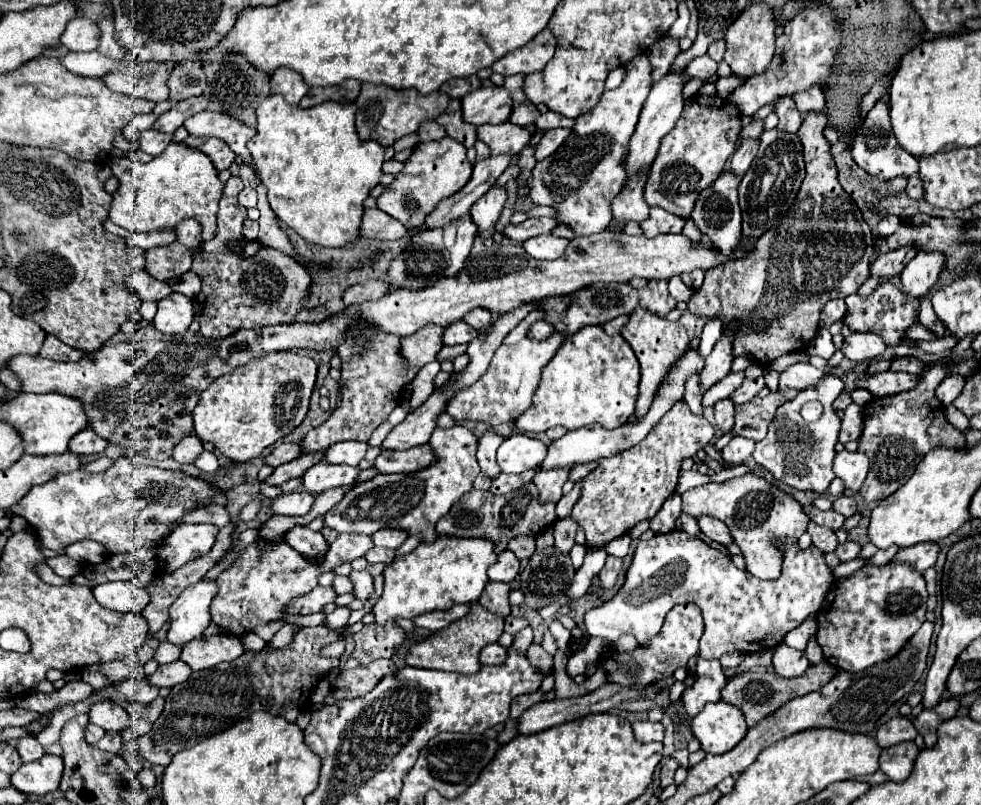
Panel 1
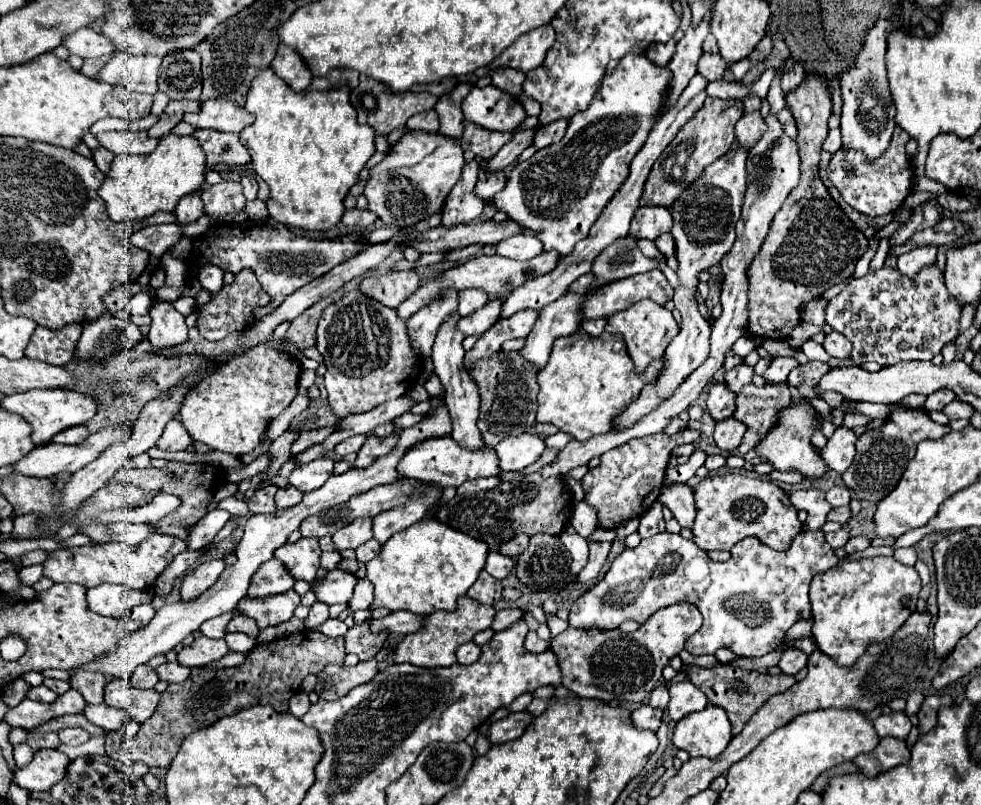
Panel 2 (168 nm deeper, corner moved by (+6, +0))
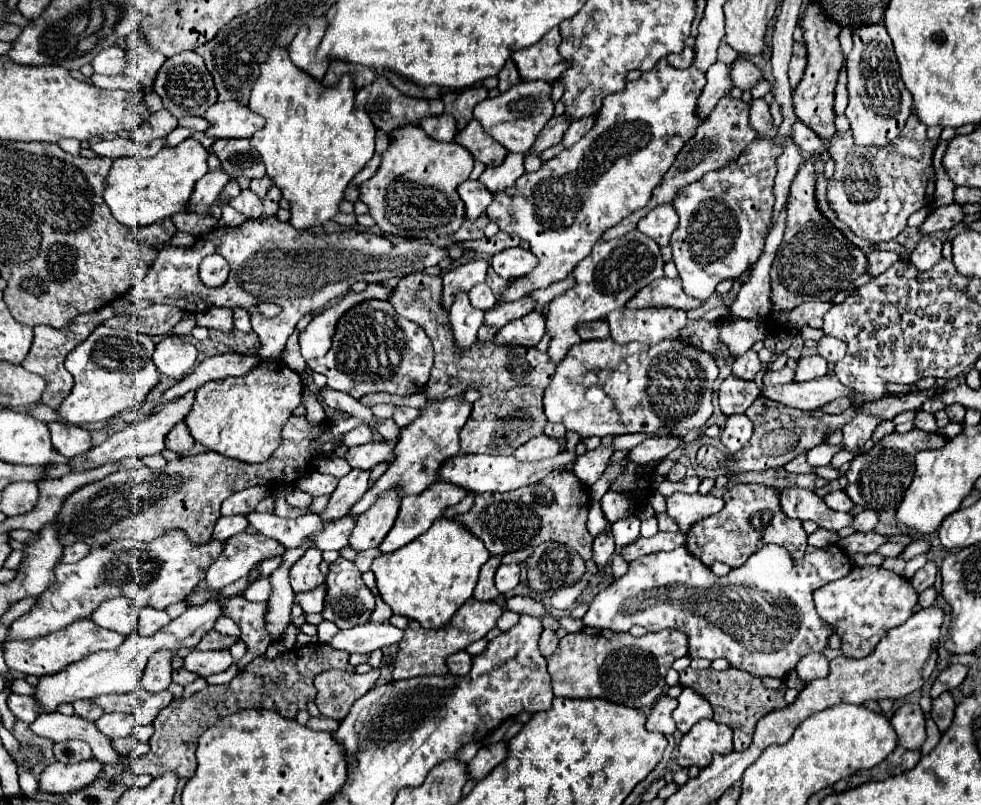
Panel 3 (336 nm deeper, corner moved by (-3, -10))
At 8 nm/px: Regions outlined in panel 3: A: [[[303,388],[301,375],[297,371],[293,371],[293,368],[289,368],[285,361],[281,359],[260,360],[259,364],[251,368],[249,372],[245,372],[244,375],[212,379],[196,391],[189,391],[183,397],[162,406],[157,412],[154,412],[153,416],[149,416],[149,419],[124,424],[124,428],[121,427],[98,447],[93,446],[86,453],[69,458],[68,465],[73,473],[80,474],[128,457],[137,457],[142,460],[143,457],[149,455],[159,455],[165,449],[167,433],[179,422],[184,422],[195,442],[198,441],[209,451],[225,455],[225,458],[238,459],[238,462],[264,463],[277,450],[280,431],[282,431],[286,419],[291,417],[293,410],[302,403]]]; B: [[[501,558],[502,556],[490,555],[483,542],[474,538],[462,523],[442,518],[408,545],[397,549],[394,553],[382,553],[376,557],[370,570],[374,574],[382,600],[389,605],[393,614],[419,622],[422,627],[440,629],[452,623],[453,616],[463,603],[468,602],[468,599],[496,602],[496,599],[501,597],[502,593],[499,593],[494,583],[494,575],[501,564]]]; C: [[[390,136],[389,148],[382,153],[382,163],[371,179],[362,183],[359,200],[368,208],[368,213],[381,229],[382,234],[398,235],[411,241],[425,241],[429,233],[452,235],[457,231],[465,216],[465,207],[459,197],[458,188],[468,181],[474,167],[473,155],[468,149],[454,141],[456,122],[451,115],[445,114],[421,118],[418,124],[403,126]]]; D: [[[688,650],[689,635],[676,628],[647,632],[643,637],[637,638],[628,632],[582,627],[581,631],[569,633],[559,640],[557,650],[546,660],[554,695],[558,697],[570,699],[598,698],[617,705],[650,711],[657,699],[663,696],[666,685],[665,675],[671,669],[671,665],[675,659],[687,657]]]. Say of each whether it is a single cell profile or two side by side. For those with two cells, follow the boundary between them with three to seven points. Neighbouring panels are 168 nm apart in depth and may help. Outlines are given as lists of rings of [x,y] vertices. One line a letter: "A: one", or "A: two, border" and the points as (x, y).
A: two, border (196, 391), (190, 409), (183, 419), (184, 421)
B: two, border (492, 556), (480, 567), (472, 597)
C: two, border (418, 124), (428, 136), (437, 140), (453, 141)
D: one

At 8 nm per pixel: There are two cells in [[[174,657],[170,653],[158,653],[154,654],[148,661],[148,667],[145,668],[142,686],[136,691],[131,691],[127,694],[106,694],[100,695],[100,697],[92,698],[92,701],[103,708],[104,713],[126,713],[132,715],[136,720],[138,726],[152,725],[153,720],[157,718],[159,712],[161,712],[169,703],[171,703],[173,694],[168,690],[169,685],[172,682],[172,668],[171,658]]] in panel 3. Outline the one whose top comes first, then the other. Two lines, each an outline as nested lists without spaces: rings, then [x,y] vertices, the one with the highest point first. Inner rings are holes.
[[[170,653],[154,654],[148,661],[148,667],[145,668],[142,686],[145,691],[157,693],[168,690],[172,682],[171,658]]]
[[[139,686],[136,691],[127,694],[106,694],[92,698],[103,708],[104,713],[126,713],[132,715],[138,726],[152,725],[153,720],[173,699],[169,690],[157,693],[145,691]]]

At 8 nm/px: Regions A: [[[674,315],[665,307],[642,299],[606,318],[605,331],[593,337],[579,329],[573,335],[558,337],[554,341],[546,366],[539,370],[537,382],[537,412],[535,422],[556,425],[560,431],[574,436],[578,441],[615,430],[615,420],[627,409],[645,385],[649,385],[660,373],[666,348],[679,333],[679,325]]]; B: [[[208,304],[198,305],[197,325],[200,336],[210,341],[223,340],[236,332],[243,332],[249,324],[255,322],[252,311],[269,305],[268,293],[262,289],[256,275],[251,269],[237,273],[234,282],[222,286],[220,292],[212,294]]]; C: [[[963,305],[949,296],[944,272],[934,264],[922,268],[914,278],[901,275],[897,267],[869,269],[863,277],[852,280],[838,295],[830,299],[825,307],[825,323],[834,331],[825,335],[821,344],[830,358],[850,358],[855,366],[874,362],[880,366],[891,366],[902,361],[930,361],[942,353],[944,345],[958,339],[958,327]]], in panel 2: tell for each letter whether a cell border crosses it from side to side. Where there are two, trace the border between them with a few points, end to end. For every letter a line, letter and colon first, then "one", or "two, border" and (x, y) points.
A: two, border (605, 331), (618, 333), (622, 337), (628, 356), (638, 372), (660, 358)
B: one
C: two, border (834, 331), (836, 330), (843, 334), (850, 342), (849, 356)

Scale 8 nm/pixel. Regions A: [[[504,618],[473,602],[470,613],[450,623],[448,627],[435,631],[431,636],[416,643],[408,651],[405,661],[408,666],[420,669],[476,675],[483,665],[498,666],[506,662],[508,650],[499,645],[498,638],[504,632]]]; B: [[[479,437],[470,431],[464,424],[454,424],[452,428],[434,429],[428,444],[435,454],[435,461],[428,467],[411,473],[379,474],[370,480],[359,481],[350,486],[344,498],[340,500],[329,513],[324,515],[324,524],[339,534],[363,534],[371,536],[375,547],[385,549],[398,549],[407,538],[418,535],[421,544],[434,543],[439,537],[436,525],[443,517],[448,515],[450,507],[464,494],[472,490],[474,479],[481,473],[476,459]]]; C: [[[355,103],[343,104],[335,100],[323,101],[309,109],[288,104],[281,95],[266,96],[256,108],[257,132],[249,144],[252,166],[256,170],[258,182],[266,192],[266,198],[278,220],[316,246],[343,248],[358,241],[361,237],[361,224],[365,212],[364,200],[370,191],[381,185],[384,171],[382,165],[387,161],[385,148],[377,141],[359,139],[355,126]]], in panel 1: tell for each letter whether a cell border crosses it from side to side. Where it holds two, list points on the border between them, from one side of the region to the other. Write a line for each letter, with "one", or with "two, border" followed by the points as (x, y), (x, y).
A: two, border (496, 642), (488, 644), (479, 653), (481, 665)
B: two, border (409, 535), (400, 528), (381, 528), (371, 536)
C: one

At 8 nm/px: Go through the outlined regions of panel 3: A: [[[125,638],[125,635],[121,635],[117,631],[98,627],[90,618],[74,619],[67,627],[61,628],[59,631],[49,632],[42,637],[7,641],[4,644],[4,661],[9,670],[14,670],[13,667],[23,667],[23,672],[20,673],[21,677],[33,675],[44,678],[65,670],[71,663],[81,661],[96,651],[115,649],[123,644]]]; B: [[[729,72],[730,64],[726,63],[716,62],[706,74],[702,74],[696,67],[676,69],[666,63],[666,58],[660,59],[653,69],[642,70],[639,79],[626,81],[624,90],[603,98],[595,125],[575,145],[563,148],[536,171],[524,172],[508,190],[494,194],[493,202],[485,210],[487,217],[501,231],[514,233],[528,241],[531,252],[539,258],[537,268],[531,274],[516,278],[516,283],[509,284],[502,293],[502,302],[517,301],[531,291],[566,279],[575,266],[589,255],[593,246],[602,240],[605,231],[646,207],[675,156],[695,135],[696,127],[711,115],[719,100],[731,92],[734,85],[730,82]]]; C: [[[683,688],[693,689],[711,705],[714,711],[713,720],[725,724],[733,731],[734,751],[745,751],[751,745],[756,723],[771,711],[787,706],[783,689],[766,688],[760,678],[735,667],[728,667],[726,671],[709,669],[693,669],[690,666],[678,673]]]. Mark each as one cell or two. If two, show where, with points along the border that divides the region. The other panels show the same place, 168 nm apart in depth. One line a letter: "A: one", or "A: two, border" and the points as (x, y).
A: one
B: two, border (706, 74), (705, 82), (695, 101), (695, 115), (700, 121)
C: one

